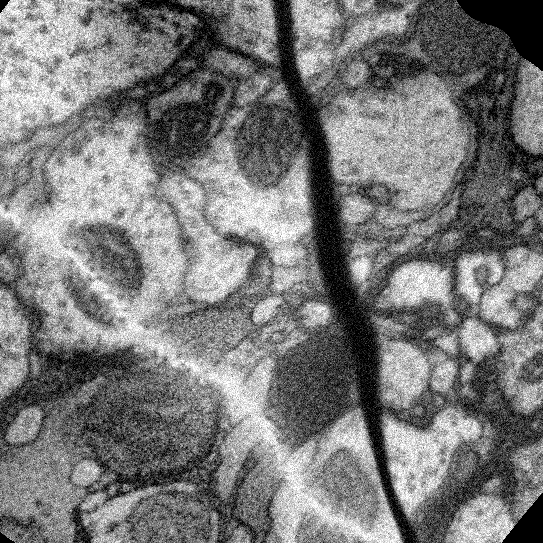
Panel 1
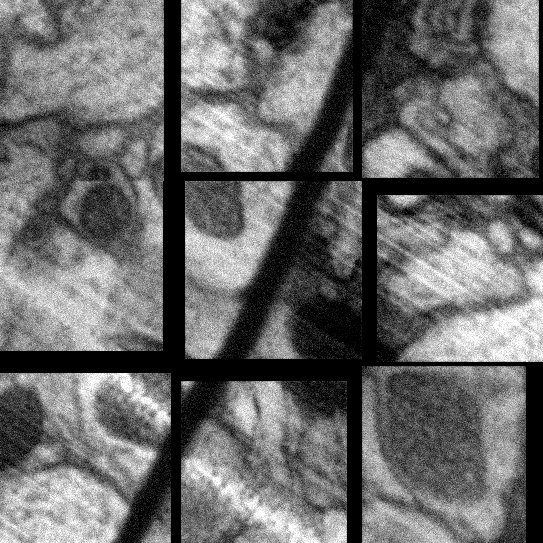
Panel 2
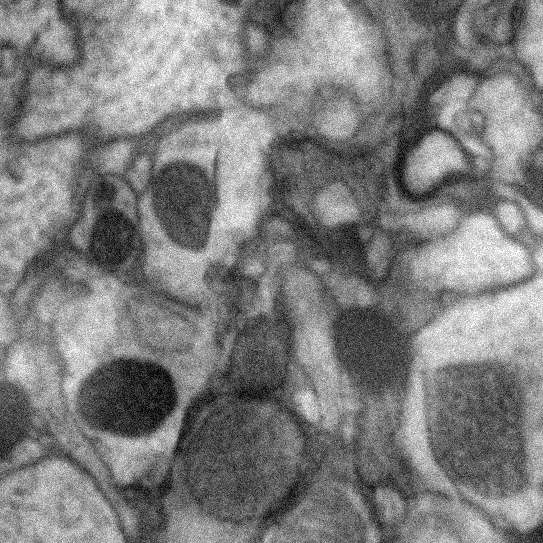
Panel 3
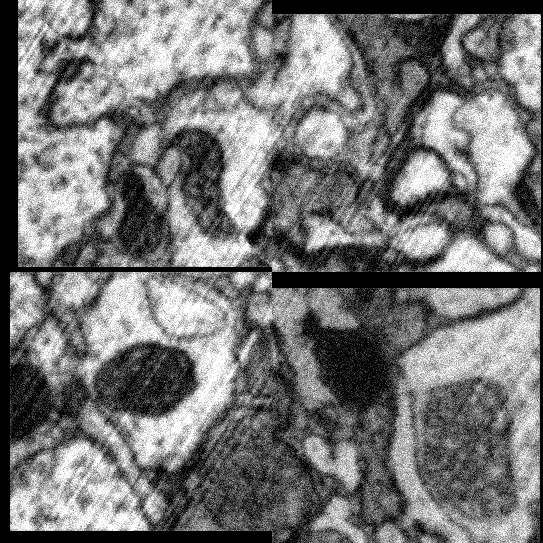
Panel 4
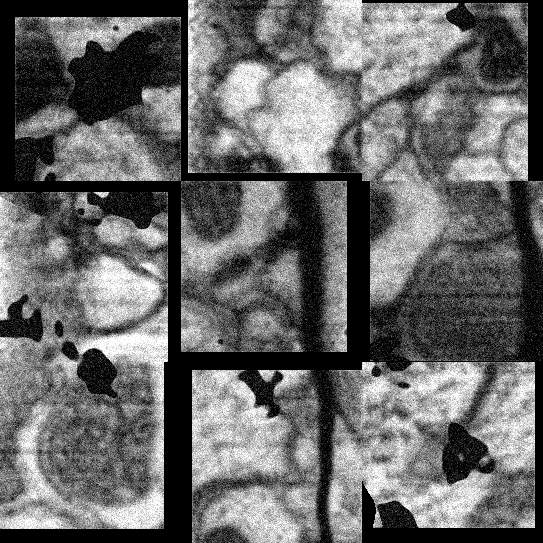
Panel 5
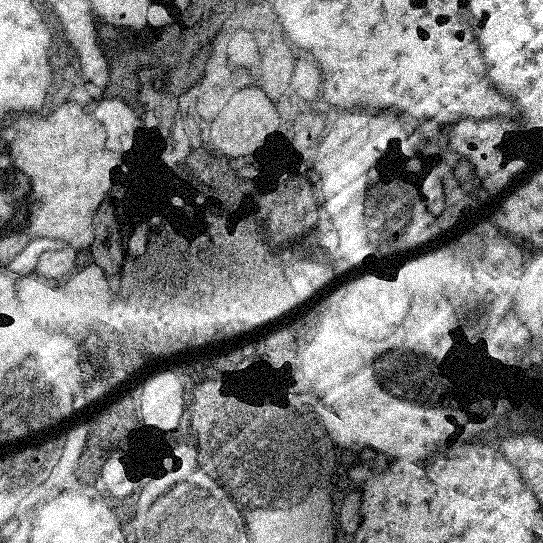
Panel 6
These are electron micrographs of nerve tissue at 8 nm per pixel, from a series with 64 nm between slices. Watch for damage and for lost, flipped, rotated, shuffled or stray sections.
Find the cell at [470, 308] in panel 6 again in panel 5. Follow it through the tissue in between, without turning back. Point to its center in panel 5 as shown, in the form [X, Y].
[442, 118]

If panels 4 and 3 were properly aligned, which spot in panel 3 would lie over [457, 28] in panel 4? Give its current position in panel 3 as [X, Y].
[472, 8]

